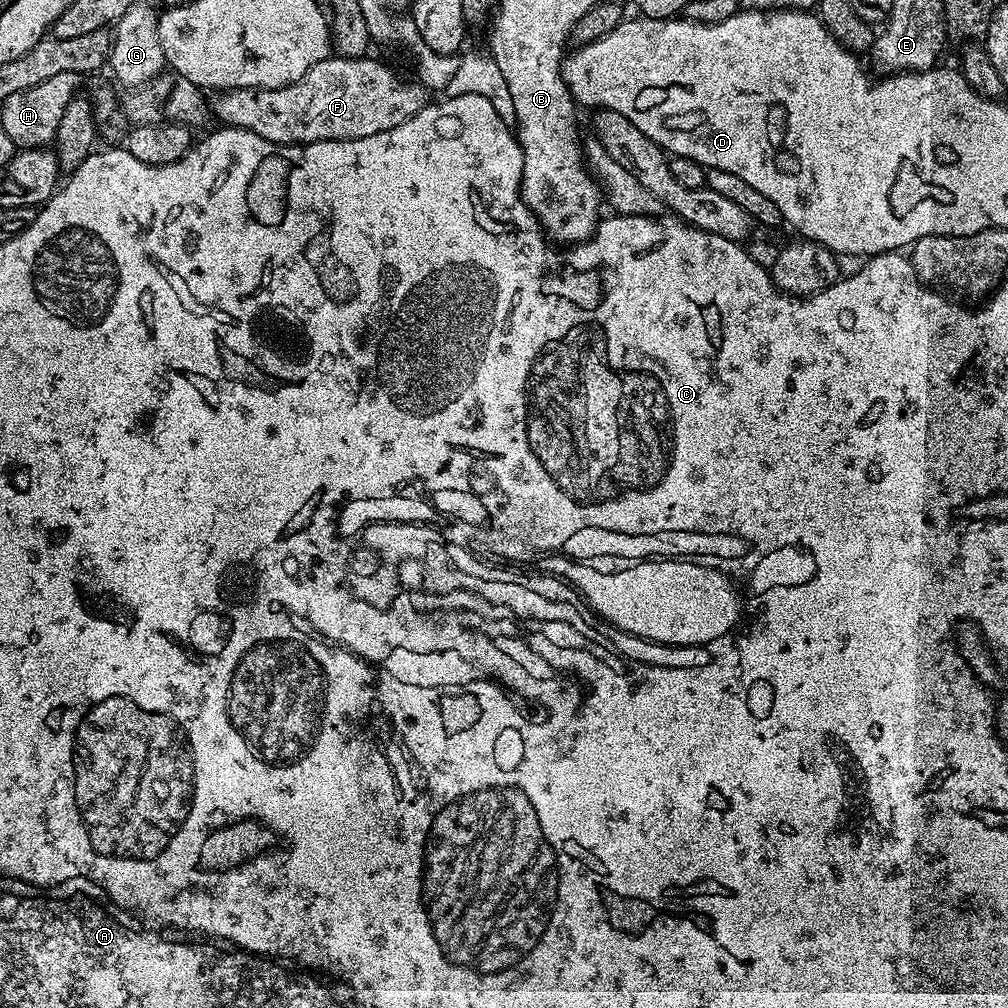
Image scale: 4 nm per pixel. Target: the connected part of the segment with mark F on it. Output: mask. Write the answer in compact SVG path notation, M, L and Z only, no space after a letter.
M335 54L329 55L327 60L318 62L314 66L310 66L310 70L306 70L306 74L302 74L302 78L298 78L298 82L292 82L281 88L230 88L220 90L215 93L216 97L211 97L210 112L213 117L218 116L223 125L233 128L245 128L254 134L258 134L264 140L269 140L271 144L313 144L319 140L361 140L362 138L370 138L370 134L382 134L394 130L394 126L402 126L402 122L406 122L410 118L414 118L421 112L426 103L425 89L419 83L412 82L407 84L404 80L399 80L390 69L384 64L379 64L376 60L368 60L369 58L343 58Z

